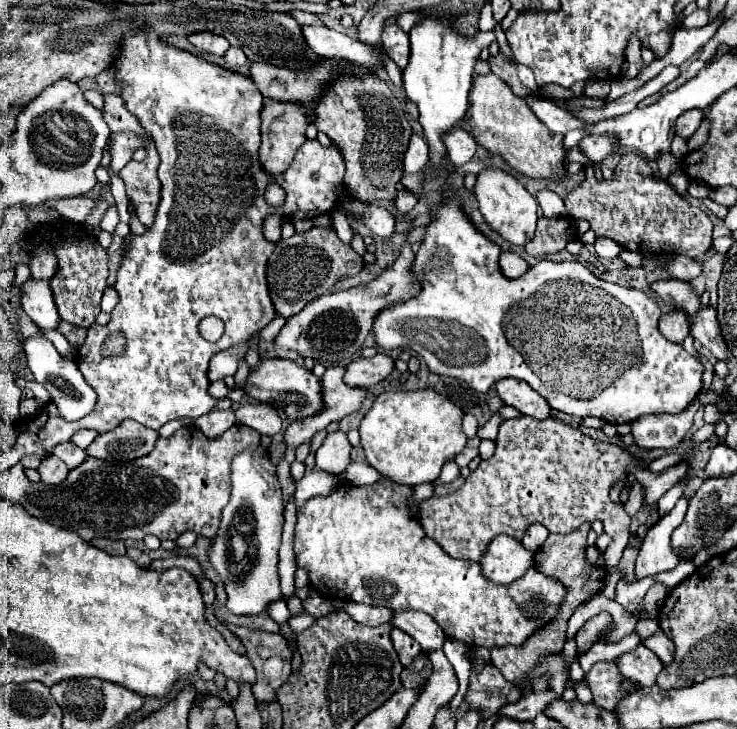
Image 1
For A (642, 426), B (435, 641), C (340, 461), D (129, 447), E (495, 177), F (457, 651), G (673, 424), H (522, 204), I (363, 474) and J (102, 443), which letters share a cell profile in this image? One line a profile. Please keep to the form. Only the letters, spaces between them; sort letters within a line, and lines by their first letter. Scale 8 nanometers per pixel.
A G
B
C
D J
E H
F
I

